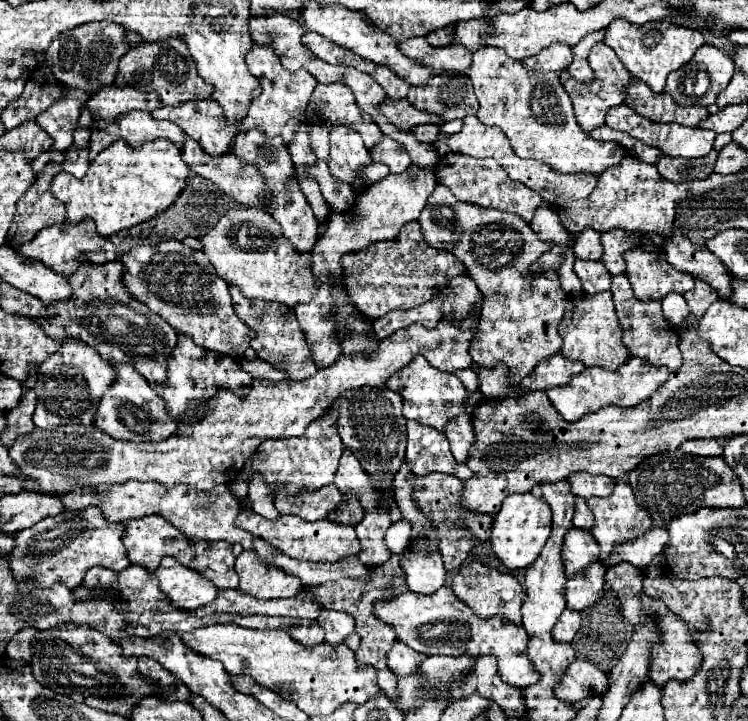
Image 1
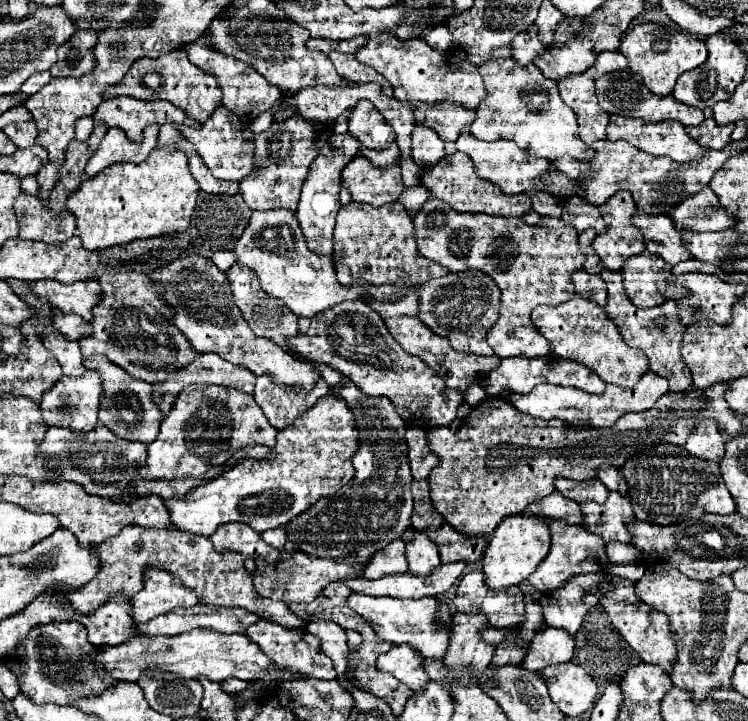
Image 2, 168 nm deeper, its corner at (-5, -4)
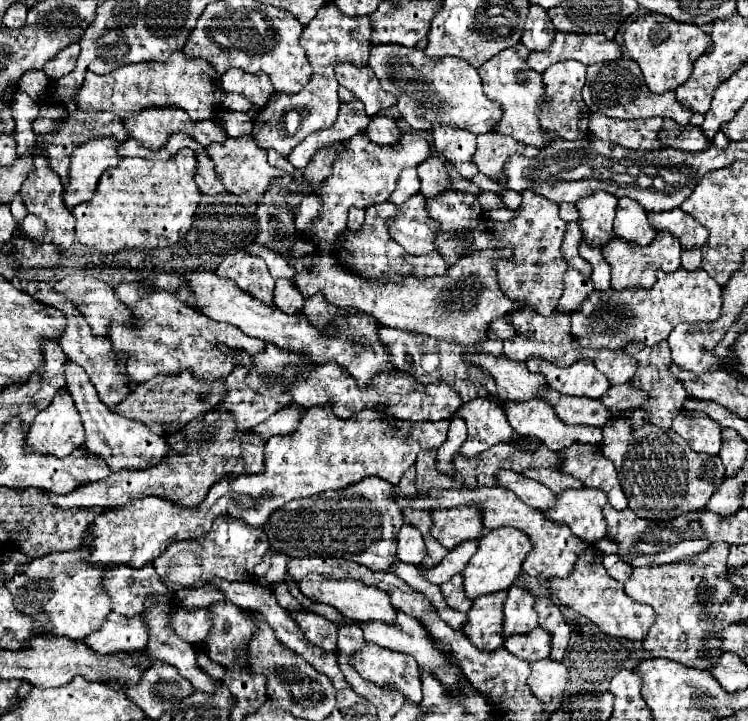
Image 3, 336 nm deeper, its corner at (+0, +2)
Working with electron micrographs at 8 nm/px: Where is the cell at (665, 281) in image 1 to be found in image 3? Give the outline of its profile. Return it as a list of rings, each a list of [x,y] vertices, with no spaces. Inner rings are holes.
[[[659,231],[659,235],[647,247],[629,243],[625,239],[613,239],[607,245],[607,249],[603,249],[603,257],[611,265],[611,287],[617,291],[651,289],[651,285],[655,283],[657,271],[671,273],[680,267],[681,251],[679,239],[675,239],[673,235],[667,235],[667,231]]]

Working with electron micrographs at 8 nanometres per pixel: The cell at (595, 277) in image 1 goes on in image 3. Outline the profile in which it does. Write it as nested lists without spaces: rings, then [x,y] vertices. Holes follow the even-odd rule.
[[[567,269],[563,281],[565,281],[565,289],[559,299],[559,307],[557,307],[559,311],[577,311],[583,305],[583,301],[595,291],[591,279],[575,269]]]

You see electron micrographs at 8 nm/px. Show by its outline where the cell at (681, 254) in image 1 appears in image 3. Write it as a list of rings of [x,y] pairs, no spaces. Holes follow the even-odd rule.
[[[627,197],[619,199],[613,231],[617,237],[633,241],[637,245],[649,245],[657,237],[657,229],[653,229],[653,225],[649,223],[647,211],[643,211],[639,203]]]

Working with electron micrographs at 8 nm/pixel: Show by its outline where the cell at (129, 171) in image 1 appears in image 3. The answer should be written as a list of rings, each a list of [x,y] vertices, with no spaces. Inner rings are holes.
[[[183,147],[183,151],[179,151],[167,161],[144,159],[144,161],[128,162],[124,158],[118,166],[109,167],[101,175],[97,189],[93,193],[93,199],[71,209],[71,213],[77,219],[75,231],[79,241],[103,253],[117,253],[121,249],[161,249],[177,243],[191,229],[193,215],[201,197],[193,179],[195,167],[197,167],[195,153],[187,147]]]

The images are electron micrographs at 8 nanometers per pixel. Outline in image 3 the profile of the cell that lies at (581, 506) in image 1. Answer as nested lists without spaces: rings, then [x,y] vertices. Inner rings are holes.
[[[499,471],[499,483],[505,489],[511,489],[529,507],[535,507],[535,509],[541,509],[541,511],[549,511],[555,505],[557,495],[549,487],[545,487],[539,481],[527,479],[521,473]]]

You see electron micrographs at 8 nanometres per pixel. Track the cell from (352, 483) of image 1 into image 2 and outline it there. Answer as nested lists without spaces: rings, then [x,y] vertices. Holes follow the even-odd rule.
[[[392,541],[384,551],[376,553],[368,567],[364,569],[364,577],[368,579],[380,579],[384,575],[396,575],[406,573],[408,561],[404,557],[404,541]]]

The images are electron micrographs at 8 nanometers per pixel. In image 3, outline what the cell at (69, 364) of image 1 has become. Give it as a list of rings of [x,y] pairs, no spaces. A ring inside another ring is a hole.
[[[67,387],[59,389],[51,405],[41,411],[27,435],[29,449],[37,449],[49,455],[65,457],[79,449],[85,441],[83,423],[79,411]]]

